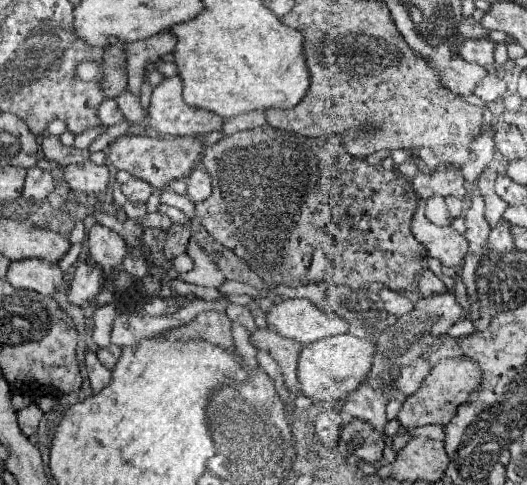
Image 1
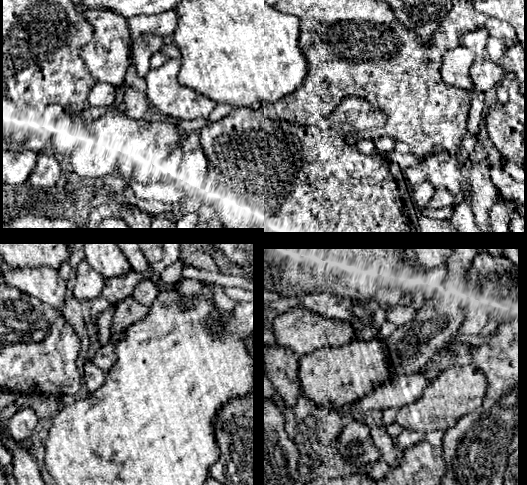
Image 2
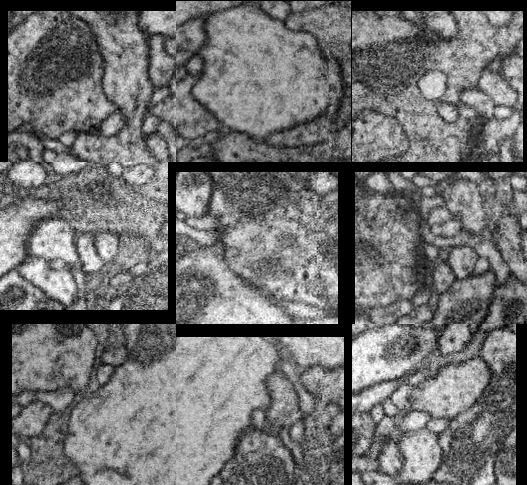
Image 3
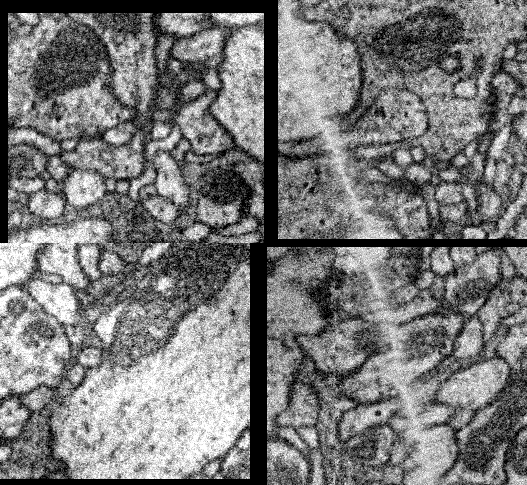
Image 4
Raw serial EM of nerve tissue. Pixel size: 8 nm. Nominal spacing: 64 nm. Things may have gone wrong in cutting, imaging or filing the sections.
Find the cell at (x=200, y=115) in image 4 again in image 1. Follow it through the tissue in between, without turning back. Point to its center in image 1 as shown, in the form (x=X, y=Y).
(x=168, y=115)

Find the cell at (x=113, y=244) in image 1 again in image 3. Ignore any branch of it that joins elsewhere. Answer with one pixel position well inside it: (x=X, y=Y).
(x=107, y=247)

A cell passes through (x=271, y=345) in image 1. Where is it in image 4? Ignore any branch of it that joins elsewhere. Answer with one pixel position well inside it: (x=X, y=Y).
(x=303, y=411)

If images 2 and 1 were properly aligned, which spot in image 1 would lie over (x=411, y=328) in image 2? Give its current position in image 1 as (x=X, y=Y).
(x=413, y=320)

